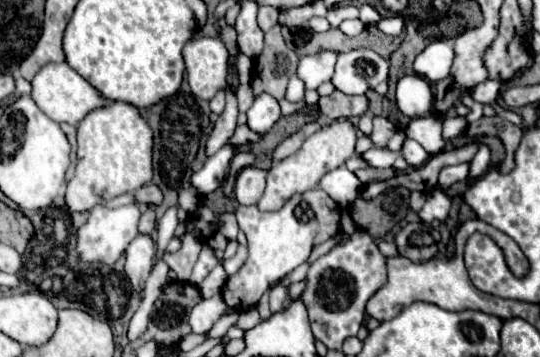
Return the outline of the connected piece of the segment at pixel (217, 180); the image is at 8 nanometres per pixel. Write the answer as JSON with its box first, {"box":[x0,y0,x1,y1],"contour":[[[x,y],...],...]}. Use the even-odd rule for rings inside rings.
{"box":[189,145,235,197],"contour":[[[229,145],[221,147],[215,155],[207,157],[205,165],[199,171],[195,171],[189,177],[189,183],[197,191],[199,197],[205,197],[205,195],[213,193],[215,189],[219,189],[225,183],[229,161],[231,161],[233,153],[235,153],[233,147],[229,147]]]}

